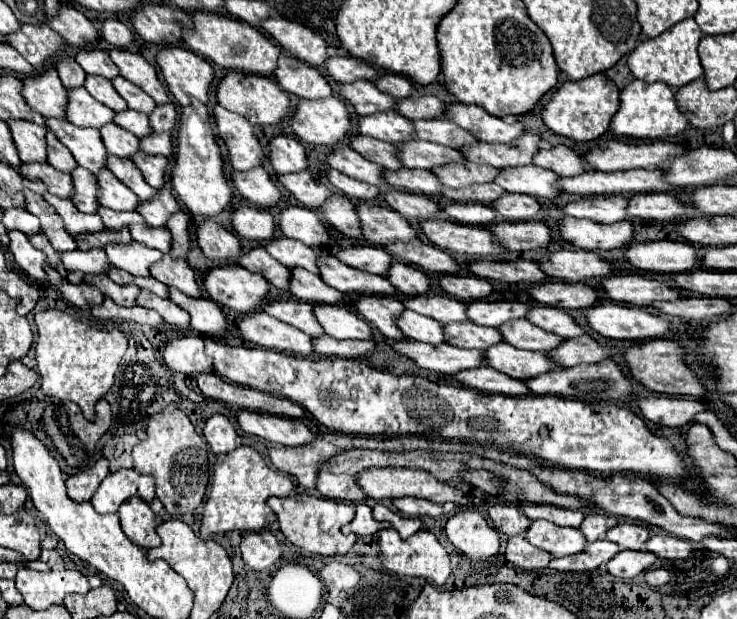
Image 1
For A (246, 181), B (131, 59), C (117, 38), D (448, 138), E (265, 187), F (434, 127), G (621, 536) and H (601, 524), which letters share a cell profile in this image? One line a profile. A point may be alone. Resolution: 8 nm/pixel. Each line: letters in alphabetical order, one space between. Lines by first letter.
A E
B
C
D F
G
H

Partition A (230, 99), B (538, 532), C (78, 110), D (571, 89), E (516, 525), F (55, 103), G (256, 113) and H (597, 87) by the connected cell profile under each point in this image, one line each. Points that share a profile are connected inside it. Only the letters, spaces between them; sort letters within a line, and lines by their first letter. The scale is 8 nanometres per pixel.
A G
B
C
D H
E
F

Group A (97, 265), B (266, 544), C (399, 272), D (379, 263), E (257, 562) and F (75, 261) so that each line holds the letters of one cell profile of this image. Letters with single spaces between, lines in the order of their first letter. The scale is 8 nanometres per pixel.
A F
B E
C
D

